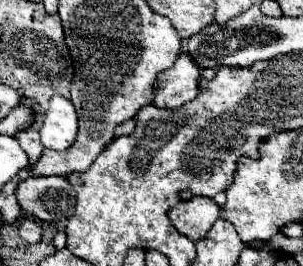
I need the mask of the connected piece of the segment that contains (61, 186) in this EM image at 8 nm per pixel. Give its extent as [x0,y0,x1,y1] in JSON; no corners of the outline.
[17,176,77,222]

